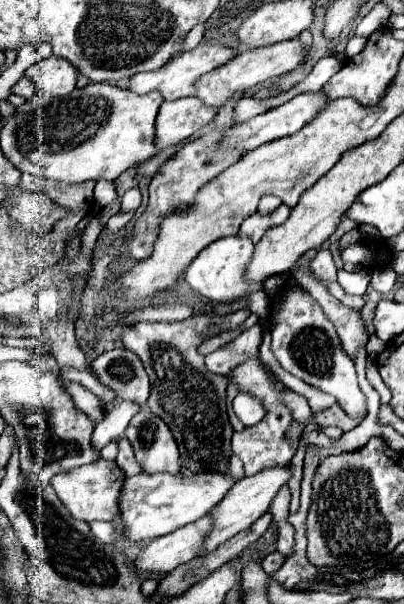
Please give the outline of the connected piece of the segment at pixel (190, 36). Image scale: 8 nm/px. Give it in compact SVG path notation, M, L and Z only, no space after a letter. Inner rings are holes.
M197 25L197 27L193 27L193 29L187 33L187 37L185 37L185 41L182 43L183 51L191 50L197 43L201 43L203 29L205 29L205 25Z

